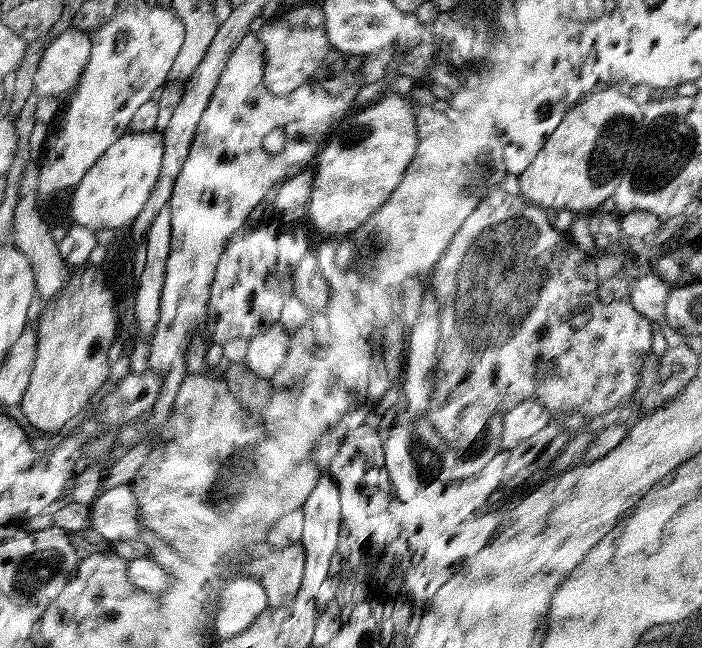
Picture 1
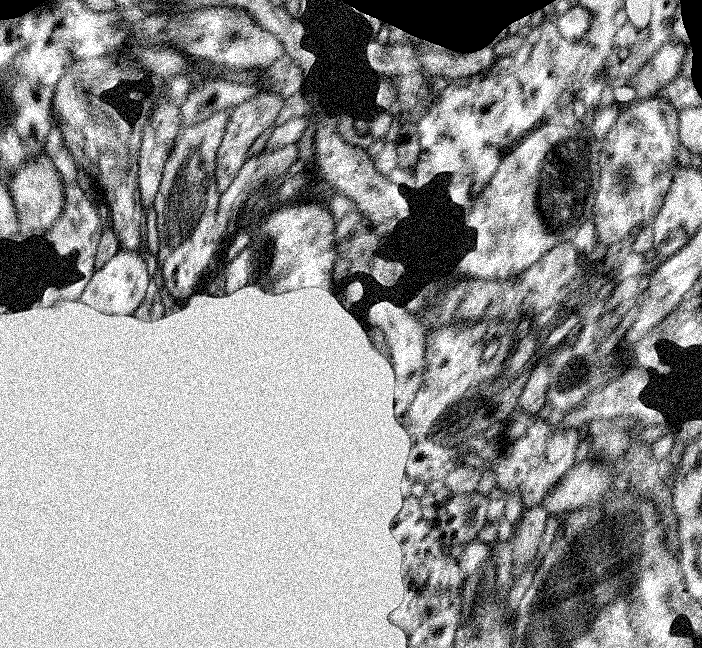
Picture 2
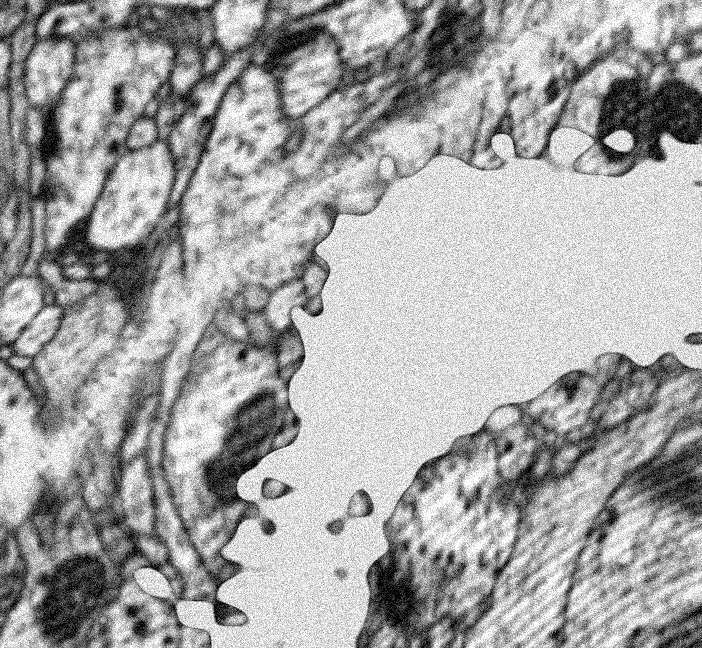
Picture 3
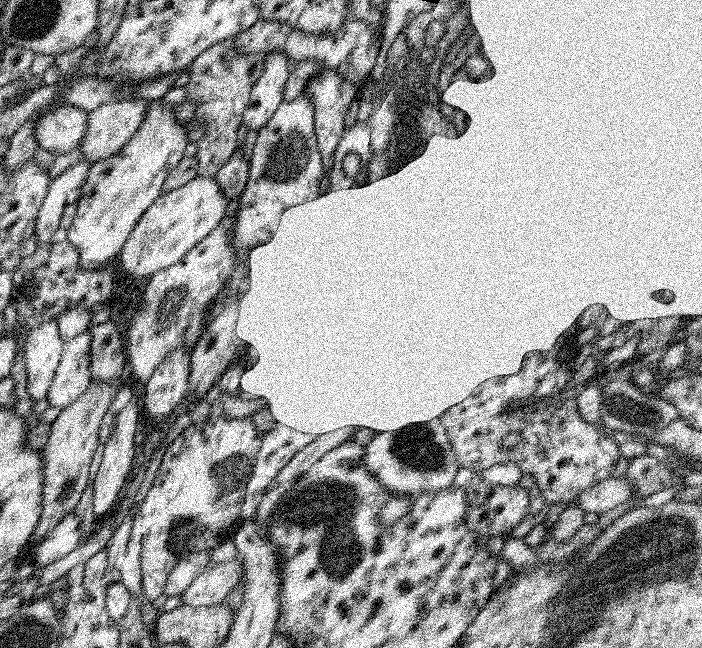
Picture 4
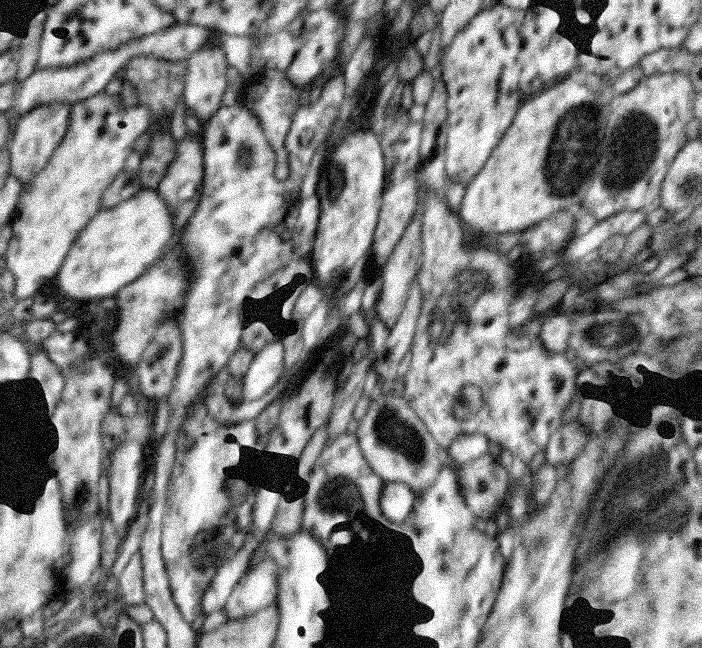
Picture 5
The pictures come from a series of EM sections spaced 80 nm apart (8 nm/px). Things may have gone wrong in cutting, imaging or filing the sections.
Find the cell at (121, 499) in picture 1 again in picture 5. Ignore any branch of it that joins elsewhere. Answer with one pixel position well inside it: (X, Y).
(133, 580)

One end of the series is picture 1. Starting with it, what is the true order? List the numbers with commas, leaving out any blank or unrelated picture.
1, 3, 5, 4, 2

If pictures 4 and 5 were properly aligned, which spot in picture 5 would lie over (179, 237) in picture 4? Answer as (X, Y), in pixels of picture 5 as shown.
(133, 253)

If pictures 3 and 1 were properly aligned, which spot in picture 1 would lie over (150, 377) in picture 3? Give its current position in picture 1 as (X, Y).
(127, 438)

